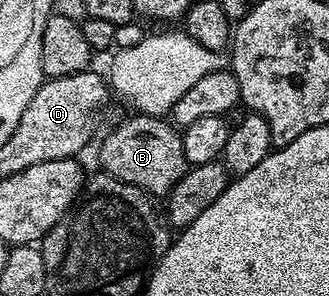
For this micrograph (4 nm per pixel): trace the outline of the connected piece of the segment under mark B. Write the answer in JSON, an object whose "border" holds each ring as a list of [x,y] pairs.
{"border":[[[145,113],[131,116],[105,135],[100,145],[99,168],[122,183],[138,187],[153,198],[167,198],[171,189],[190,168],[182,151],[181,130],[169,124],[164,117],[148,117]]]}

